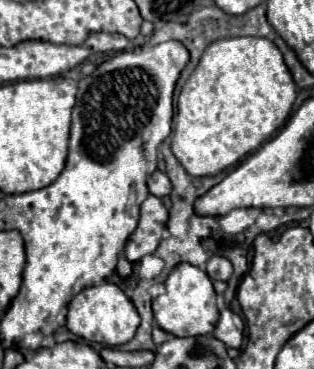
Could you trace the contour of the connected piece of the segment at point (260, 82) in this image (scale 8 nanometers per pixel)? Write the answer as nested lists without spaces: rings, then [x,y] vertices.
[[[257,36],[215,40],[179,94],[171,150],[191,176],[219,174],[257,150],[285,124],[295,96],[297,86],[271,40]]]

